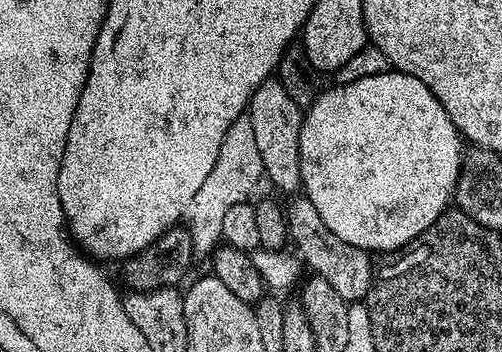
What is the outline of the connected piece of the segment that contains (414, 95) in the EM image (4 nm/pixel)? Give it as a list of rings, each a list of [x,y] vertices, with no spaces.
[[[390,68],[387,72],[383,72],[379,76],[366,76],[365,79],[355,80],[351,84],[333,84],[330,90],[322,89],[320,93],[318,93],[316,100],[304,111],[301,119],[301,131],[299,132],[299,160],[301,161],[301,185],[303,187],[303,194],[308,202],[315,204],[315,212],[319,212],[323,224],[327,224],[327,228],[331,228],[331,232],[335,232],[335,236],[339,236],[339,240],[343,240],[347,244],[355,244],[355,248],[363,248],[370,252],[376,252],[376,250],[393,250],[389,252],[397,252],[417,239],[420,234],[427,232],[427,228],[431,228],[431,224],[435,224],[435,220],[439,220],[439,216],[450,209],[451,203],[455,198],[457,181],[461,179],[461,171],[463,169],[461,145],[463,145],[461,133],[457,131],[457,126],[451,120],[451,116],[447,116],[447,108],[443,108],[443,104],[439,104],[439,100],[435,100],[431,88],[427,88],[427,84],[423,84],[423,80],[415,80],[415,76],[405,74],[401,70]]]

